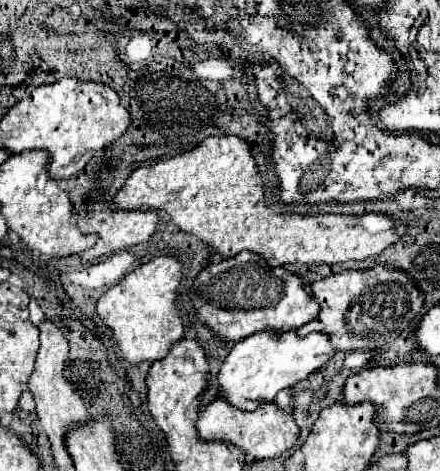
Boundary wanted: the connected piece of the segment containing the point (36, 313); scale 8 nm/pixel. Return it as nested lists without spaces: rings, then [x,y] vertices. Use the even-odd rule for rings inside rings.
[[[30,297],[28,308],[30,311],[29,318],[35,326],[38,326],[46,319],[44,312],[41,310],[35,298]]]

